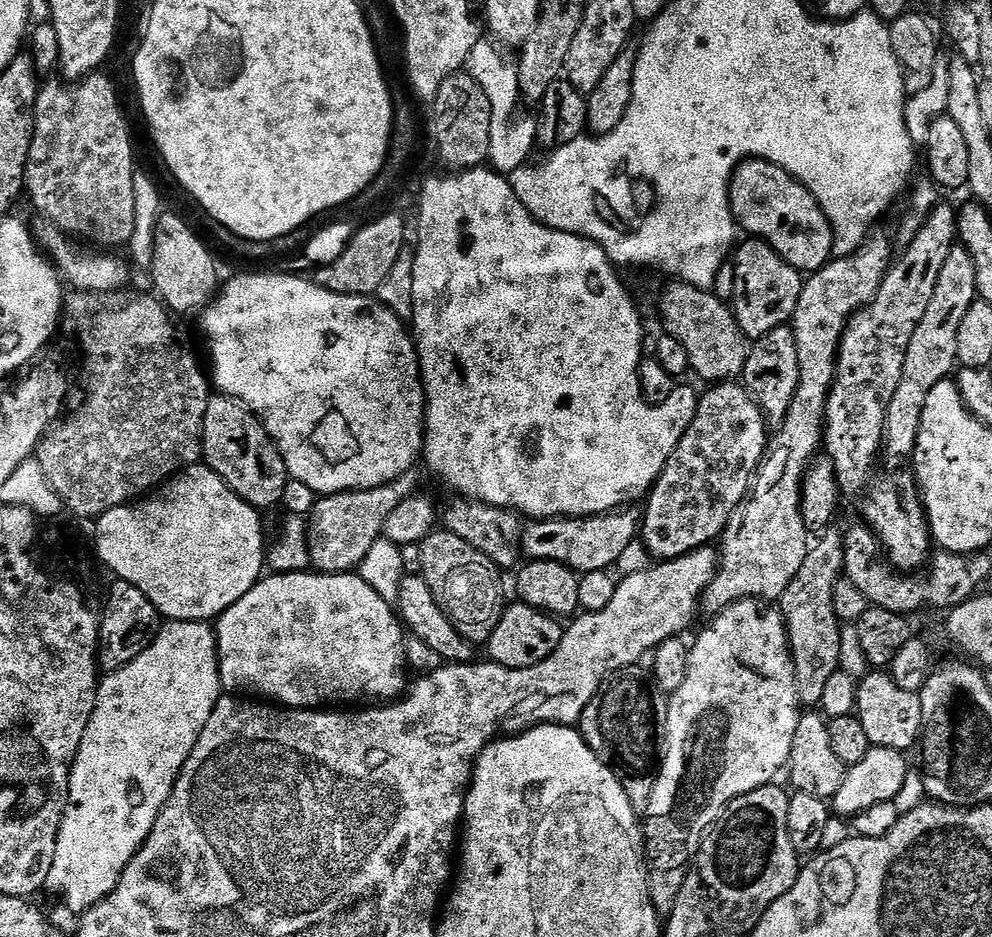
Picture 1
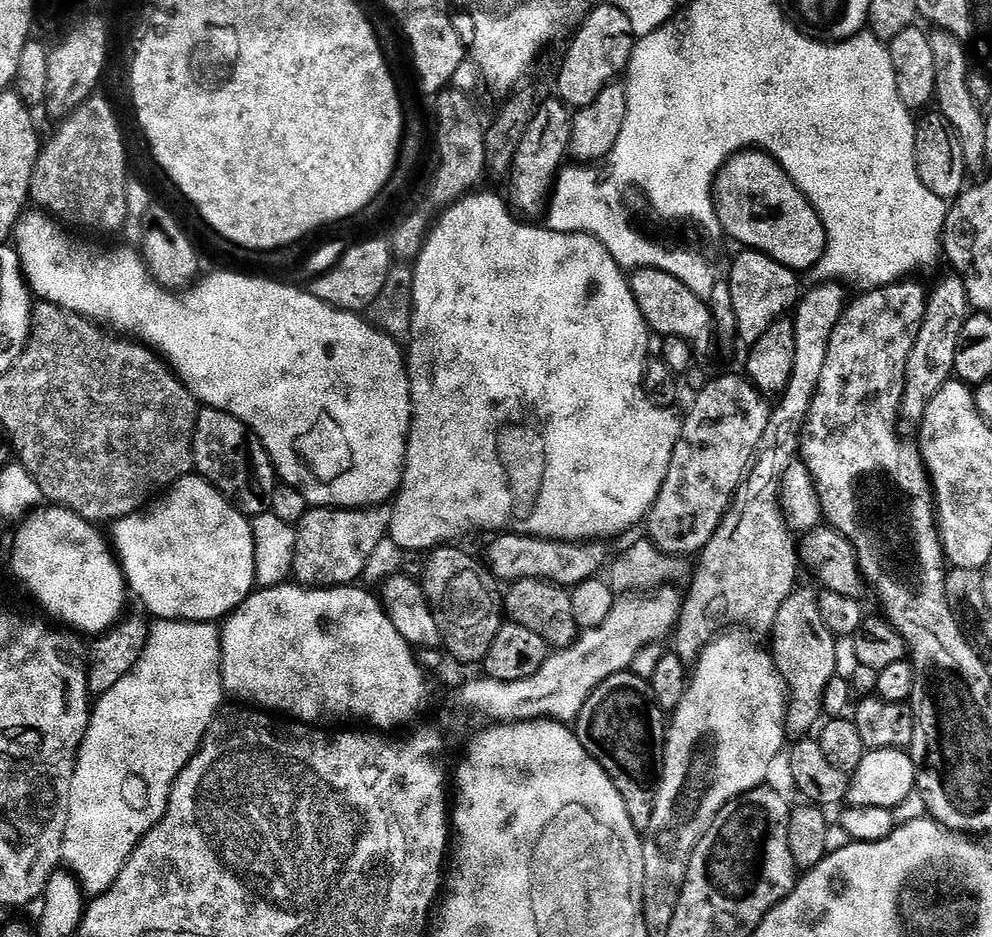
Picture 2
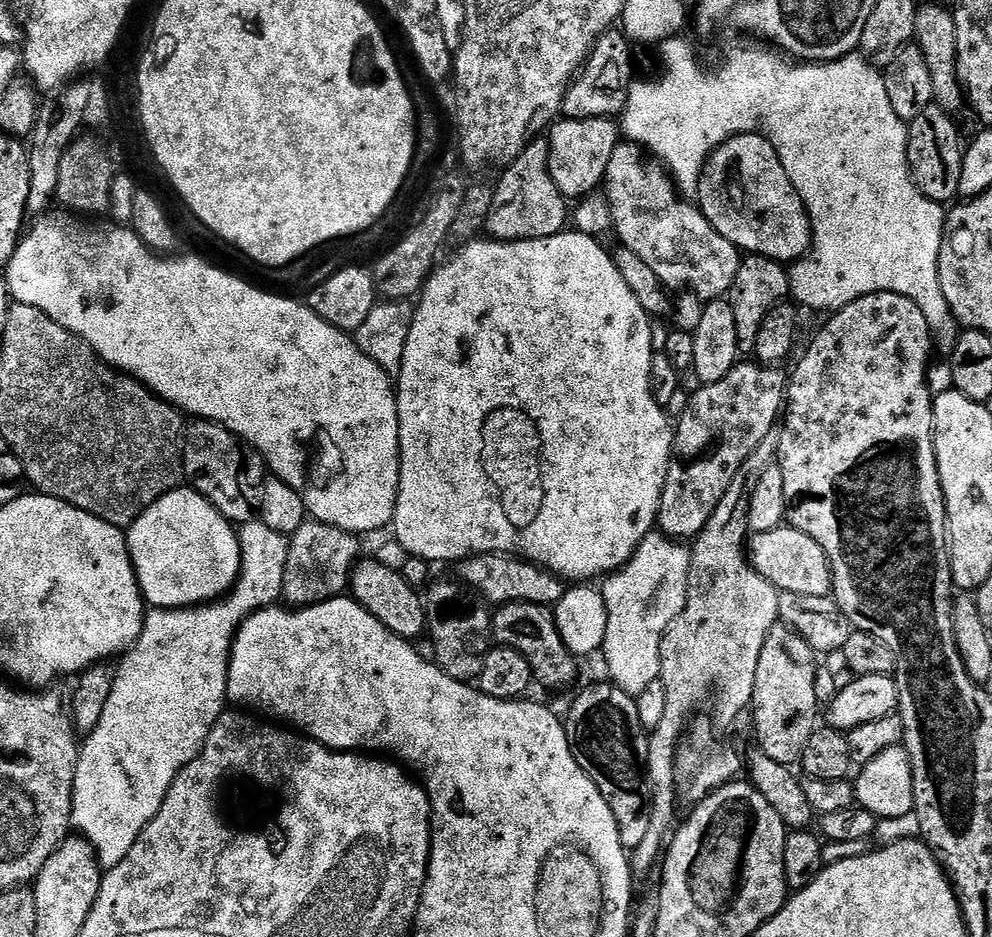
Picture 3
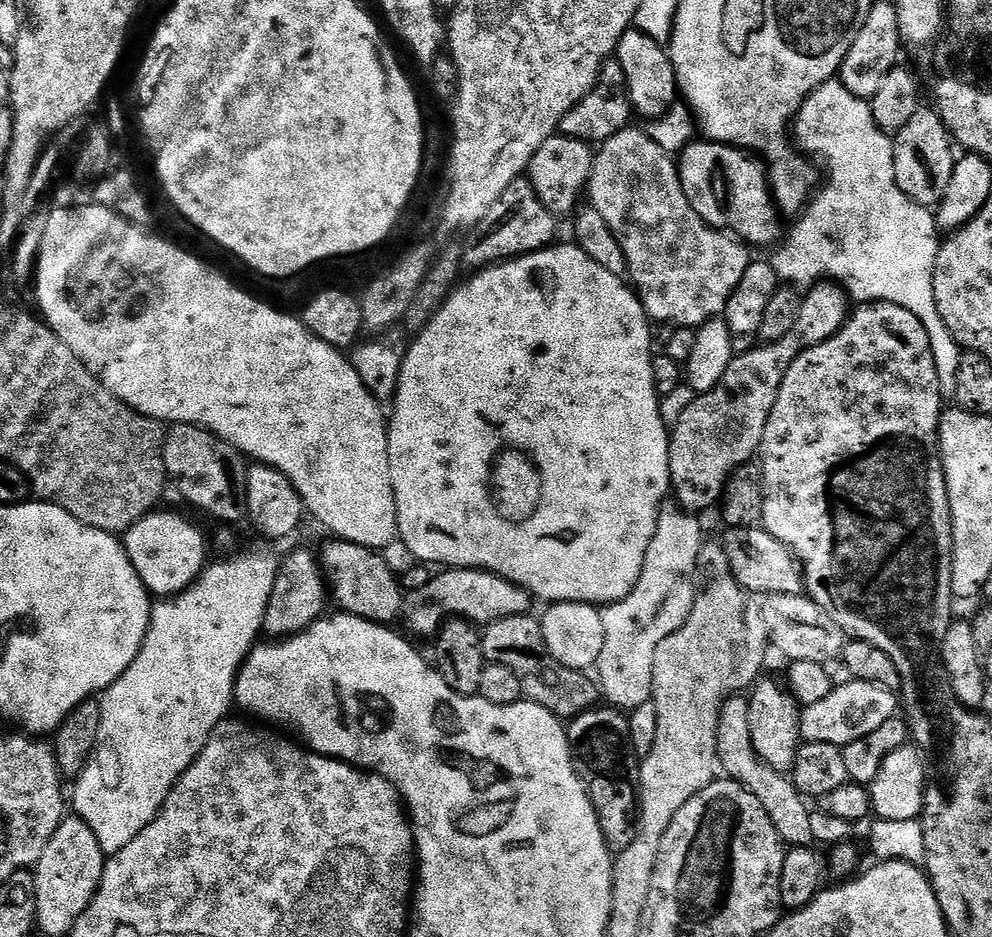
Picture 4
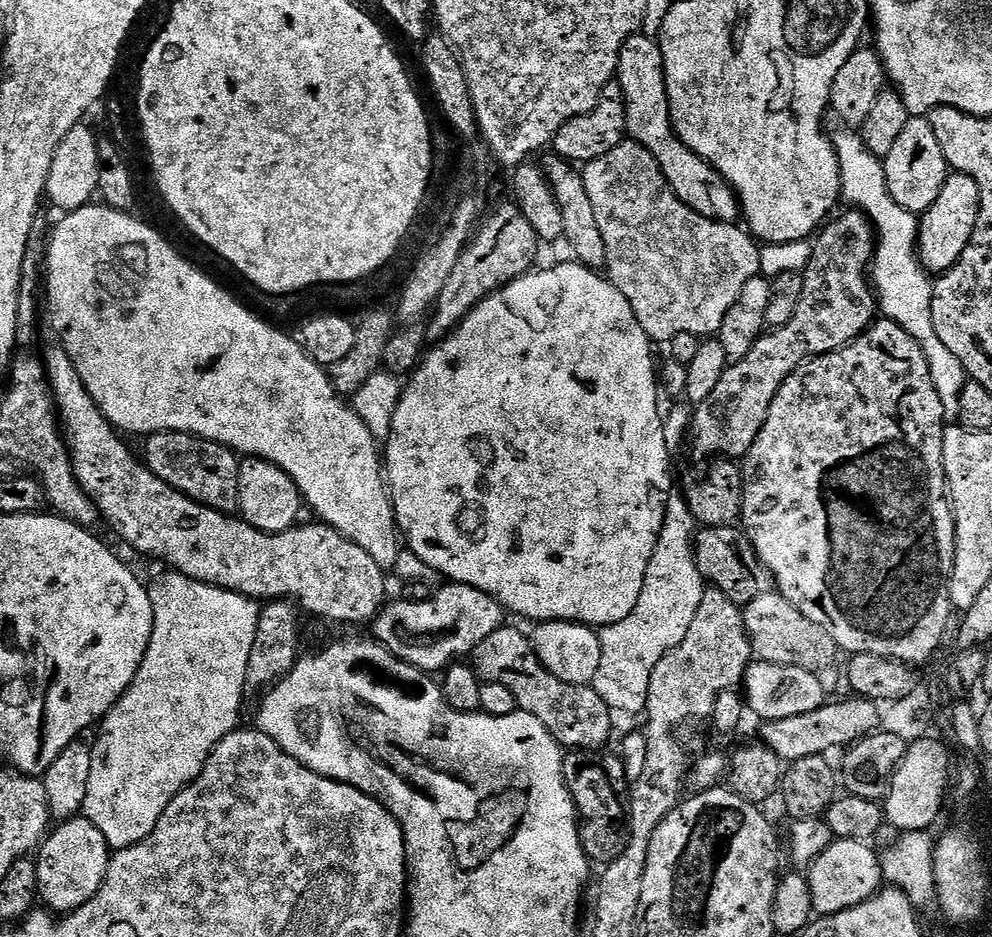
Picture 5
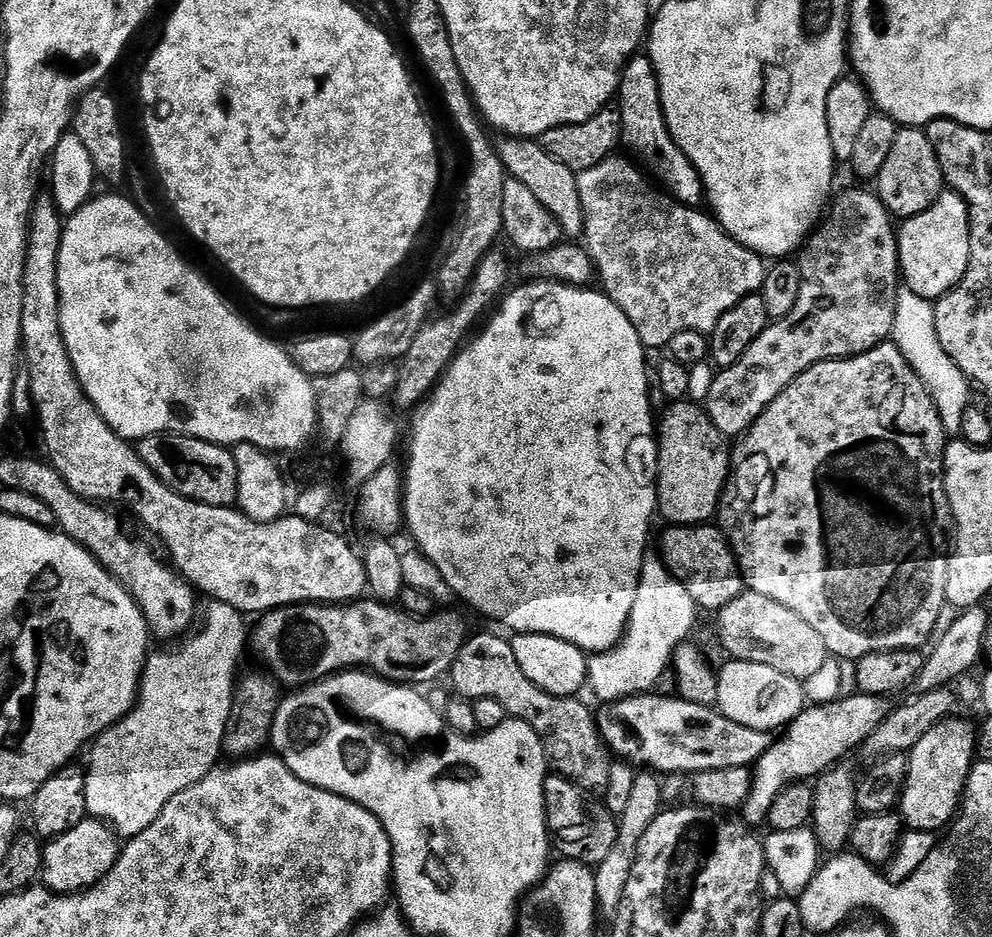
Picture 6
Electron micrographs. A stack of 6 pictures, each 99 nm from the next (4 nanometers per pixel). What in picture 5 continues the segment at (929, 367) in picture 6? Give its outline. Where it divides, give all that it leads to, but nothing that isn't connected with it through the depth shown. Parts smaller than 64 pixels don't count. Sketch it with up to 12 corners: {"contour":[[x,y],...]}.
{"contour":[[834,136],[843,199],[876,229],[879,311],[922,346],[945,417],[970,377],[934,330],[917,213],[890,198],[881,157]]}

